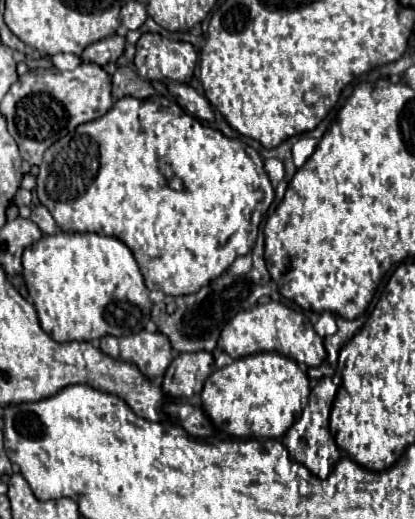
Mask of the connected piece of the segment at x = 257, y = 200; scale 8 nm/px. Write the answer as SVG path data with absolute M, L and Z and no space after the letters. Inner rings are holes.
M125 96L125 98L117 100L105 116L77 126L75 132L57 140L53 146L49 146L49 150L45 152L43 162L39 166L39 174L37 174L37 196L43 206L49 206L49 212L53 214L57 226L63 232L65 230L67 232L95 232L95 234L119 238L133 252L149 290L161 290L171 296L181 296L181 294L193 294L201 286L209 284L213 280L213 276L215 278L221 276L233 264L233 260L237 256L245 256L253 248L253 242L259 232L259 224L275 198L275 190L269 182L269 176L263 168L263 160L257 154L257 150L253 150L247 144L241 146L241 140L227 138L215 128L203 126L197 118L193 118L185 112L181 112L181 114L173 114L173 112L177 112L177 104L173 104L161 96L147 98L147 100L137 100L133 96Z

